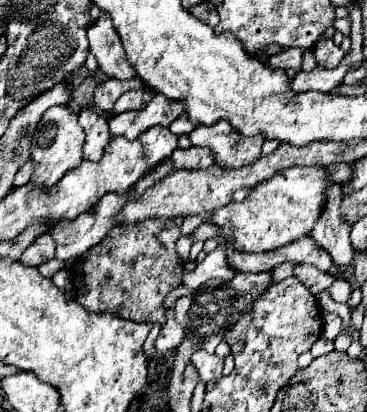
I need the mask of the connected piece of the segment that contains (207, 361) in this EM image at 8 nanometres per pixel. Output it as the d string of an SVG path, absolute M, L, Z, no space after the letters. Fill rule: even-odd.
M198 349L194 355L192 355L192 365L198 369L200 373L200 379L204 383L210 383L214 379L220 379L222 377L222 365L224 361L220 357L216 357L214 353L208 353L204 349Z

